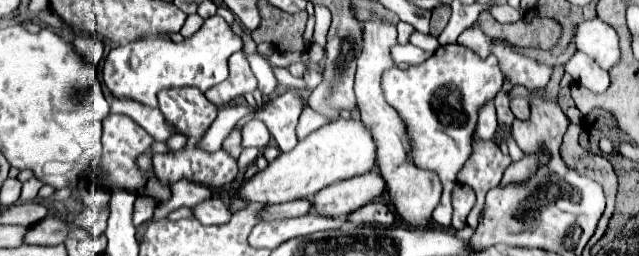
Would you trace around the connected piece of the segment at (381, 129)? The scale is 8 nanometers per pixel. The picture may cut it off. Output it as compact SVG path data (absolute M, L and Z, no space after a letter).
M372 18L364 22L364 50L358 58L358 70L356 70L357 107L360 108L362 122L372 130L376 142L378 142L378 160L376 166L380 174L384 176L388 184L388 196L394 206L394 214L406 228L414 228L414 232L436 232L440 226L432 220L432 212L440 202L442 196L442 182L434 172L426 172L426 168L414 168L410 164L410 136L406 132L406 122L390 104L386 102L386 96L382 92L382 76L388 68L392 68L390 48L396 44L396 26L380 22L378 18Z

